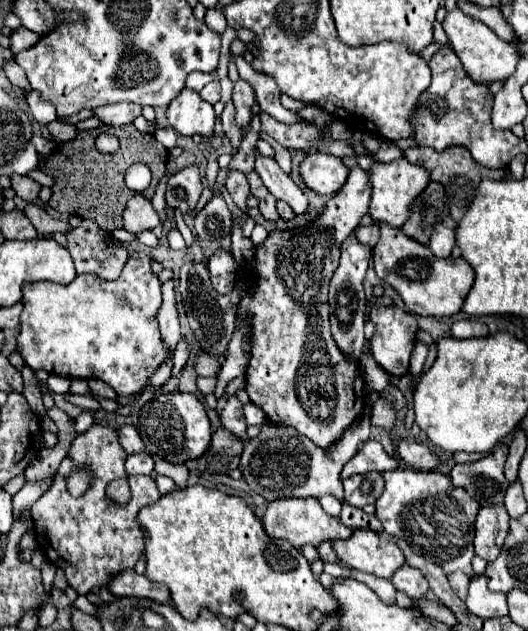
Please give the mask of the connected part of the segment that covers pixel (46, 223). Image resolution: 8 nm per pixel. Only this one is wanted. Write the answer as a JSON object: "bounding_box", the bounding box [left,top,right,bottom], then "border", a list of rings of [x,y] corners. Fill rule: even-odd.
{"bounding_box":[25,205,73,235],"border":[[[29,205],[29,207],[25,209],[25,213],[27,213],[27,217],[31,219],[31,223],[35,225],[35,229],[37,229],[39,235],[65,233],[65,231],[73,229],[73,227],[69,225],[69,221],[65,221],[65,219],[55,219],[55,217],[47,215],[47,213],[45,213],[41,207],[37,207],[37,205]]]}

